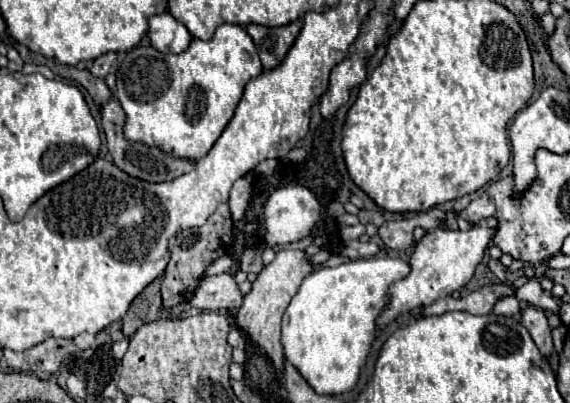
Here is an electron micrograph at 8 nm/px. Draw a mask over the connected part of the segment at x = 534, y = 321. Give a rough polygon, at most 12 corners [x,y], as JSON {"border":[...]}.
{"border":[[528,306],[520,314],[538,350],[552,352],[550,326],[542,308]]}

